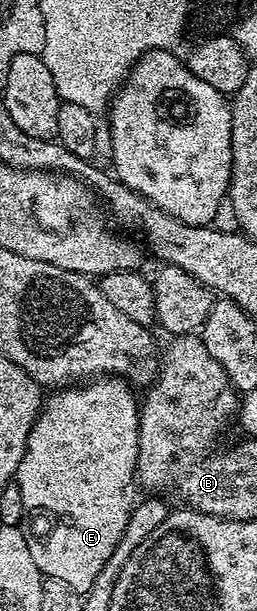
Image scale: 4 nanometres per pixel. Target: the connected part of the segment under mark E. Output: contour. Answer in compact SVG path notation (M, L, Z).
M102 375L91 385L82 385L79 389L74 387L62 387L45 398L42 410L38 412L38 417L34 420L32 431L28 435L28 443L24 455L20 459L20 467L16 474L16 480L20 487L20 495L24 495L24 532L28 551L32 554L32 560L36 567L42 572L43 578L51 577L60 579L61 582L68 583L68 586L75 589L81 595L85 595L96 583L96 575L100 575L104 563L108 563L108 555L116 551L116 543L120 543L120 535L124 535L124 527L128 527L130 512L136 504L134 489L136 490L136 474L138 472L138 414L140 412L139 398L134 398L134 393L125 385L123 378L118 375Z

